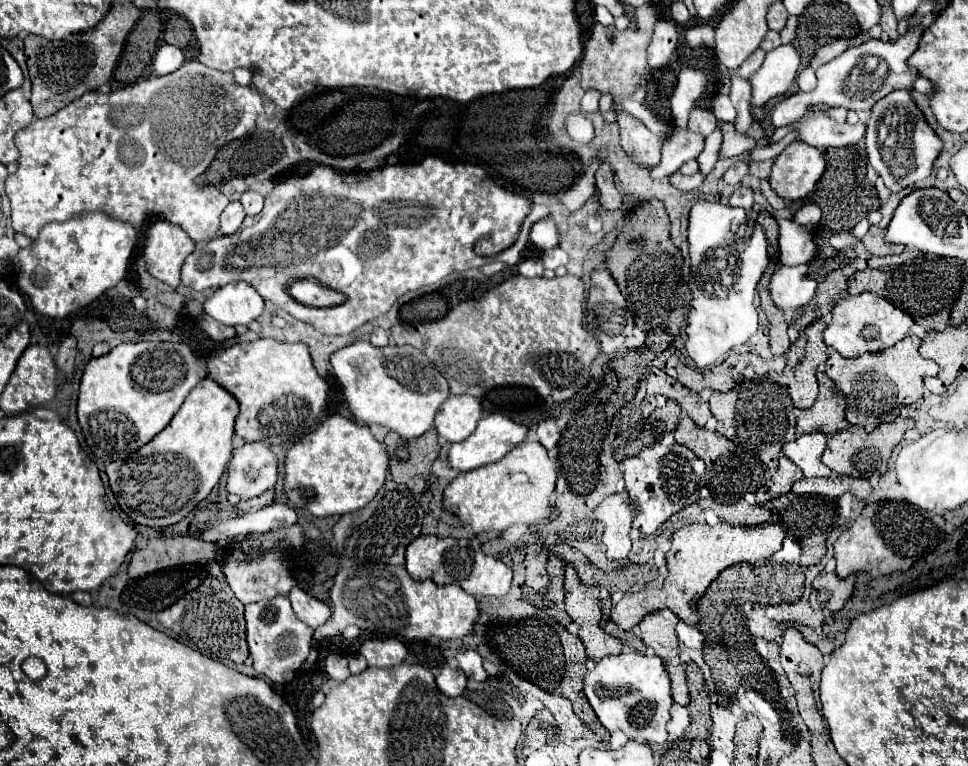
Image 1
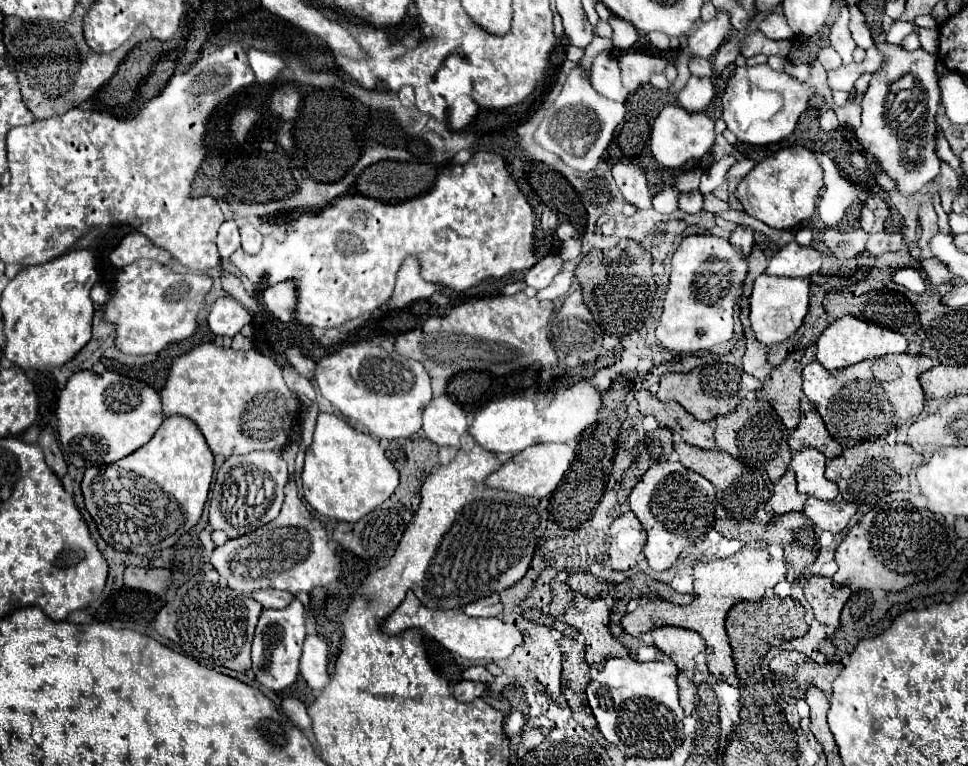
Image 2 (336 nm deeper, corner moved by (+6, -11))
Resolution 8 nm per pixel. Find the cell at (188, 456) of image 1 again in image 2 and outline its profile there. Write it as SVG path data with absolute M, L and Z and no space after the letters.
M167 416L155 432L153 440L139 448L139 452L133 452L131 456L125 456L109 466L87 468L81 490L85 498L85 508L95 520L105 542L121 552L147 554L173 546L187 530L191 530L199 522L209 494L211 476L213 454L207 448L203 434L199 434L199 428L195 428L195 424L191 424L185 416Z

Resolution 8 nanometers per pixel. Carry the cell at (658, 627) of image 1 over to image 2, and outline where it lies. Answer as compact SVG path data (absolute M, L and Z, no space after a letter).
M661 626L653 628L651 634L655 638L655 646L667 654L677 668L685 672L685 676L695 670L693 658L705 650L705 640L697 632L677 626Z

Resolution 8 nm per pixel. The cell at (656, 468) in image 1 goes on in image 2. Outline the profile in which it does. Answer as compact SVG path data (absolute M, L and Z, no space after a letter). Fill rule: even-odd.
M677 460L653 464L637 486L629 494L629 504L633 514L639 518L647 532L645 558L653 570L667 570L677 558L679 552L685 552L691 546L699 546L701 532L715 530L713 522L717 516L717 490L701 474L685 468ZM677 542L687 542L679 544Z

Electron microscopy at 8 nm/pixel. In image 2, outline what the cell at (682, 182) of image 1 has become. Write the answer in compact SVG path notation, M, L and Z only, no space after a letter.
M619 162L613 166L613 178L623 198L637 208L651 208L651 192L645 170L635 162Z

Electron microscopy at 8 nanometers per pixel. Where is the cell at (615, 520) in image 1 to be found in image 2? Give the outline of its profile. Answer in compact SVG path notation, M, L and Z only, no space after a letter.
M629 510L621 514L609 528L611 546L609 560L613 570L629 570L637 566L639 554L645 546L645 530L637 516Z

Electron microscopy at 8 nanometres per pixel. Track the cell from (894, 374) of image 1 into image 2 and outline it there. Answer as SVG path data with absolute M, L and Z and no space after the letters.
M909 352L865 360L865 362L859 362L859 364L841 368L841 370L825 370L817 360L813 360L811 364L807 364L803 368L803 392L815 404L815 408L821 414L829 434L843 448L849 448L849 446L861 444L865 440L885 438L889 434L889 430L901 428L901 426L909 424L915 416L919 416L921 410L923 410L923 402L925 402L925 394L923 394L919 376L921 376L921 372L929 370L931 366L933 366L933 362L931 362L929 356L923 356L923 354L913 356Z

